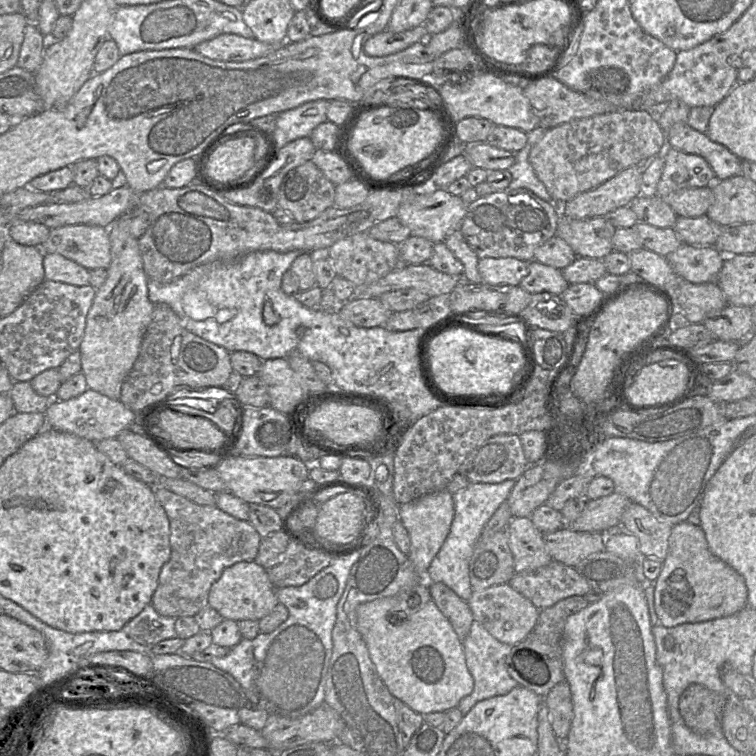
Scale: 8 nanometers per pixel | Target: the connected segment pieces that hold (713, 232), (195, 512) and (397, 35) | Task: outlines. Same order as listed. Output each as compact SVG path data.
M705 214L697 217L678 216L673 228L682 243L714 246L722 226Z
M163 488L154 489L170 524L171 556L162 567L151 604L162 616L195 616L208 606L208 594L222 572L242 561L254 561L261 536L248 522L238 520L215 505L196 504Z
M423 25L402 32L384 30L364 43L364 51L370 57L382 57L400 52L428 37Z

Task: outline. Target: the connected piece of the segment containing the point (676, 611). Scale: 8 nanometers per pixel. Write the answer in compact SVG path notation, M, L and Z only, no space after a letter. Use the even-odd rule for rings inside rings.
M687 521L672 527L667 555L653 584L655 611L664 627L730 616L746 607L747 603L743 576L712 554L703 529Z

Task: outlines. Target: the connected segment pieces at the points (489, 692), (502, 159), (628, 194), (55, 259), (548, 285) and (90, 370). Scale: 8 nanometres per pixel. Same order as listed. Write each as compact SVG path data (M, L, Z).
M475 620L470 627L468 635L462 640L462 645L467 668L474 679L473 691L462 698L456 707L465 715L476 703L487 698L507 694L519 684L510 676L506 665L507 657L513 645L500 642Z
M487 142L466 144L464 155L474 168L483 168L487 171L506 170L515 162L515 154L492 146Z
M631 166L622 170L598 187L558 205L561 215L582 220L606 216L619 207L629 205L639 195L641 173L641 166Z
M45 253L45 279L73 286L90 285L90 271L76 262L56 253Z
M537 261L529 262L529 273L519 284L530 294L548 292L554 295L561 295L569 285L561 270Z
M121 217L109 227L108 232L111 263L106 269L106 280L96 289L86 316L79 353L81 373L85 376L88 389L119 400L122 384L138 357L143 336L151 322L154 304L148 298L148 278L143 269L138 239L129 233Z

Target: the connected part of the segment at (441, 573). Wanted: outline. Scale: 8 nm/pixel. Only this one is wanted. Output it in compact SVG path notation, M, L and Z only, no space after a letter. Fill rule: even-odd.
M508 479L500 483L470 483L466 488L452 494L454 518L444 543L431 561L425 580L441 582L452 589L461 599L468 601L472 595L469 577L469 562L481 532L496 512L506 501L517 479Z

